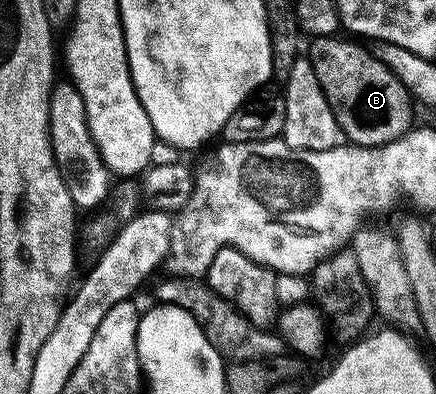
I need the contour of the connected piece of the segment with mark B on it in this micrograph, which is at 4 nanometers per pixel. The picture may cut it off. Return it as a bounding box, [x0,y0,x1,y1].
[308,35,415,148]

